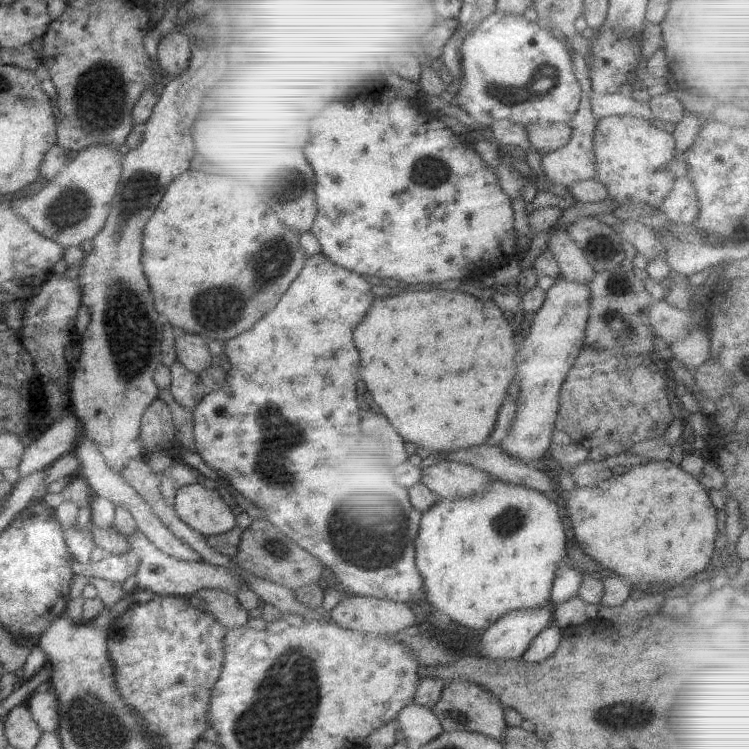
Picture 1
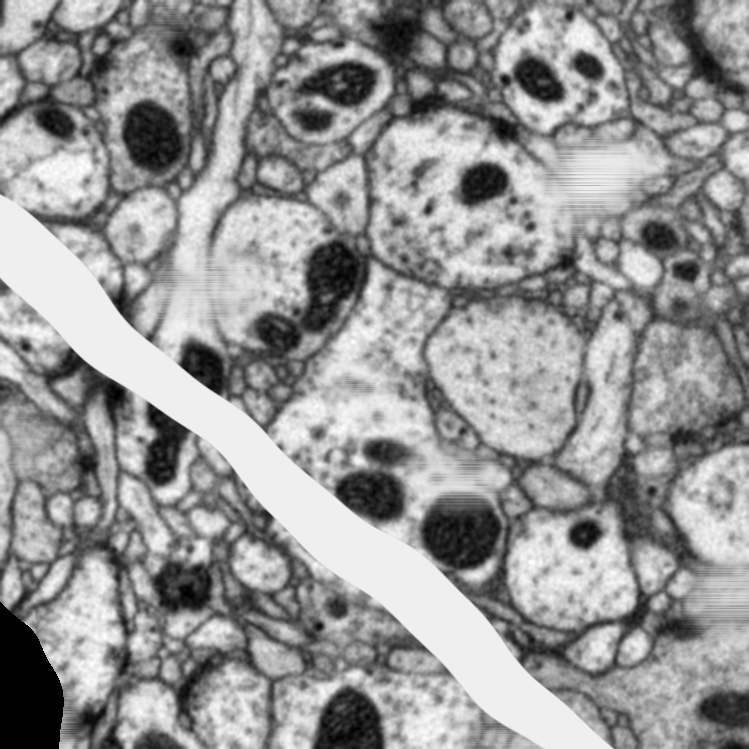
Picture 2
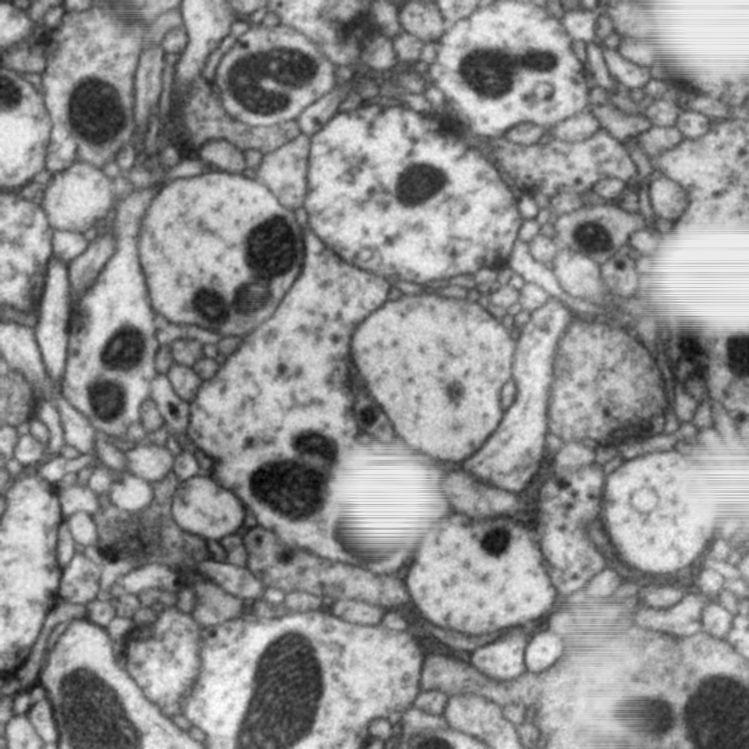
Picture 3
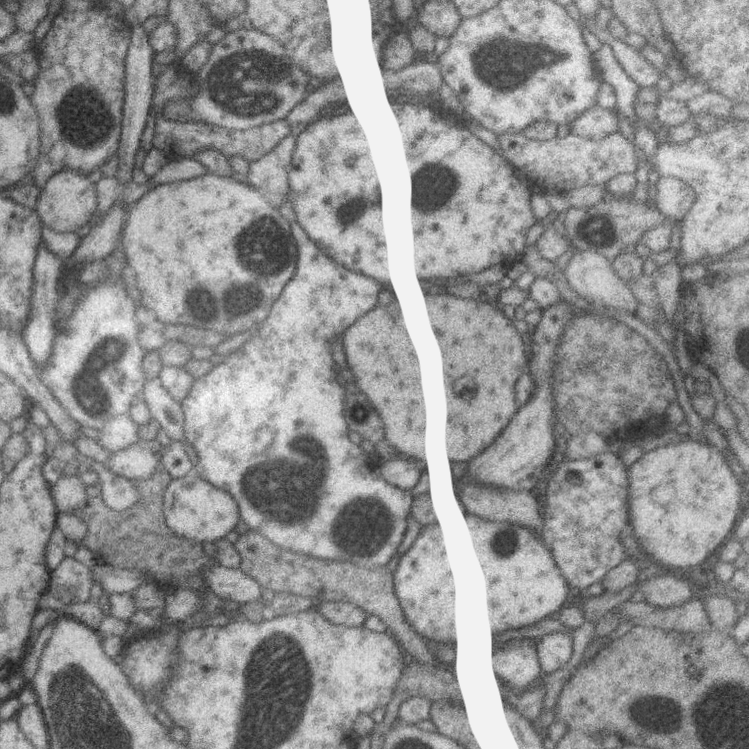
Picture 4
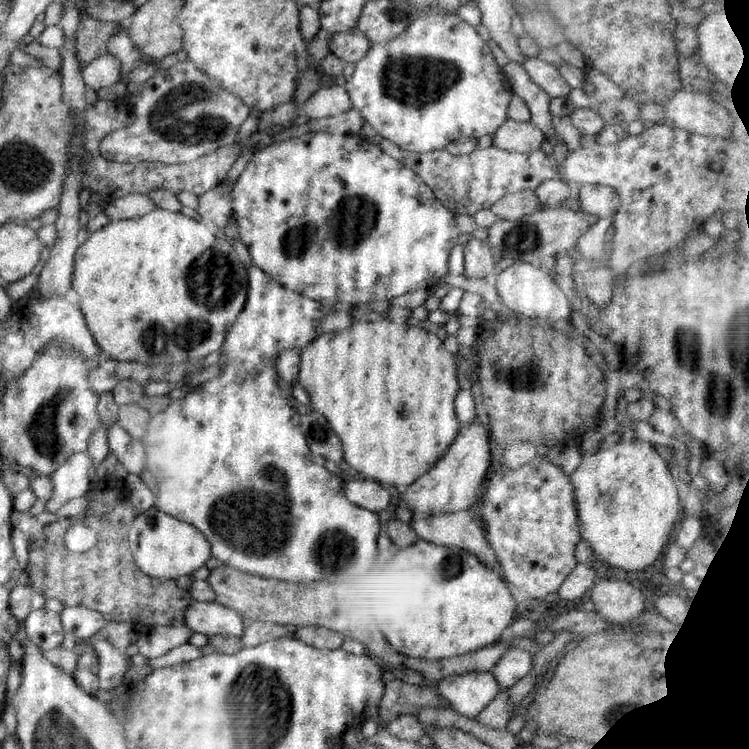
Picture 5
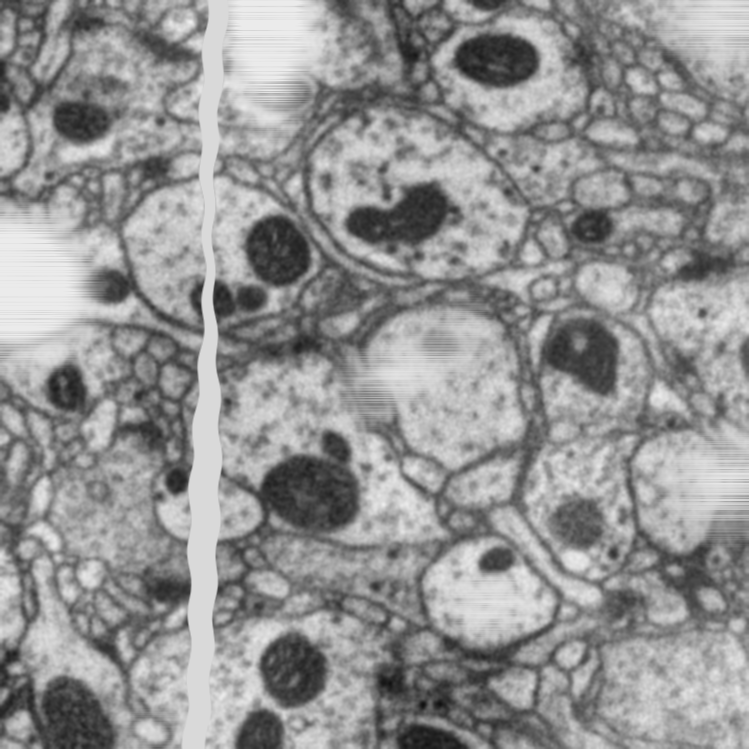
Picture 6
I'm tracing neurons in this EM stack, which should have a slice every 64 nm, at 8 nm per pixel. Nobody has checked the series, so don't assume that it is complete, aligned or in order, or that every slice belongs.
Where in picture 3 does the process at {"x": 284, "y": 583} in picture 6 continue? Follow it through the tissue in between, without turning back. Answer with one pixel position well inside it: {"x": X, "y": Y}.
{"x": 240, "y": 582}

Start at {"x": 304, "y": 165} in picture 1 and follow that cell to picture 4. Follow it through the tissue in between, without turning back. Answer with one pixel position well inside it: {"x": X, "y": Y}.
{"x": 269, "y": 175}

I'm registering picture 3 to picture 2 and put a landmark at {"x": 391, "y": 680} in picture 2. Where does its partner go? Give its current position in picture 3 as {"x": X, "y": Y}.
{"x": 334, "y": 630}

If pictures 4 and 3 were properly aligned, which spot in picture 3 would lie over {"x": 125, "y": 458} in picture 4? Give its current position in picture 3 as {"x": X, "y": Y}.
{"x": 132, "y": 456}

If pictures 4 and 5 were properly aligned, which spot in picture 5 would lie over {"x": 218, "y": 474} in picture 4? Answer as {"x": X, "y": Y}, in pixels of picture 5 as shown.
{"x": 184, "y": 509}

